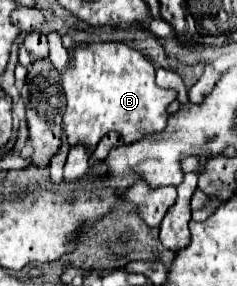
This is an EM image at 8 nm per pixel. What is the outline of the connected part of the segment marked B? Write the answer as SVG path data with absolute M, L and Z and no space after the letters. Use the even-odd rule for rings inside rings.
M117 42L79 46L75 50L73 62L63 72L63 90L67 96L63 128L69 136L69 144L75 146L77 140L81 140L89 148L89 152L93 152L97 142L111 130L119 132L123 136L125 144L131 144L131 142L143 138L145 134L161 132L169 118L167 106L169 106L169 102L173 102L177 98L175 90L163 90L155 84L155 66L141 52L137 52L125 44L117 44Z

